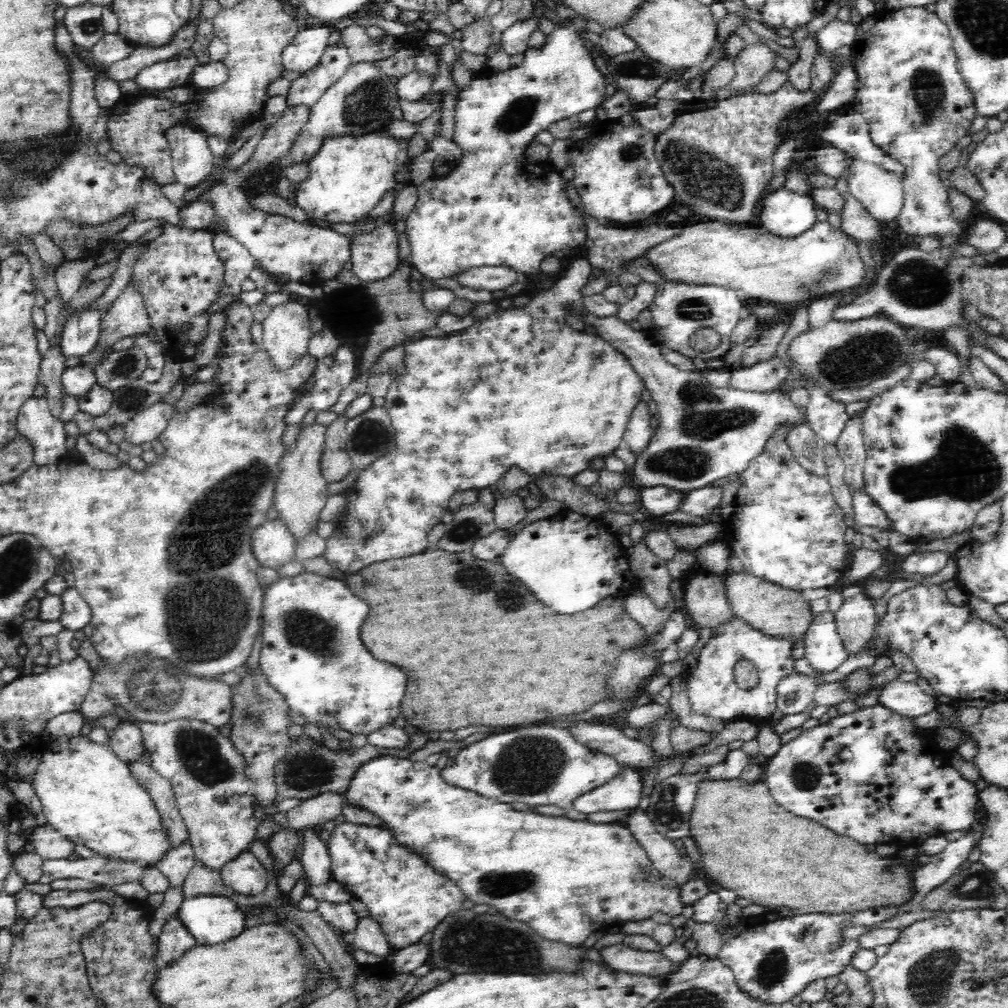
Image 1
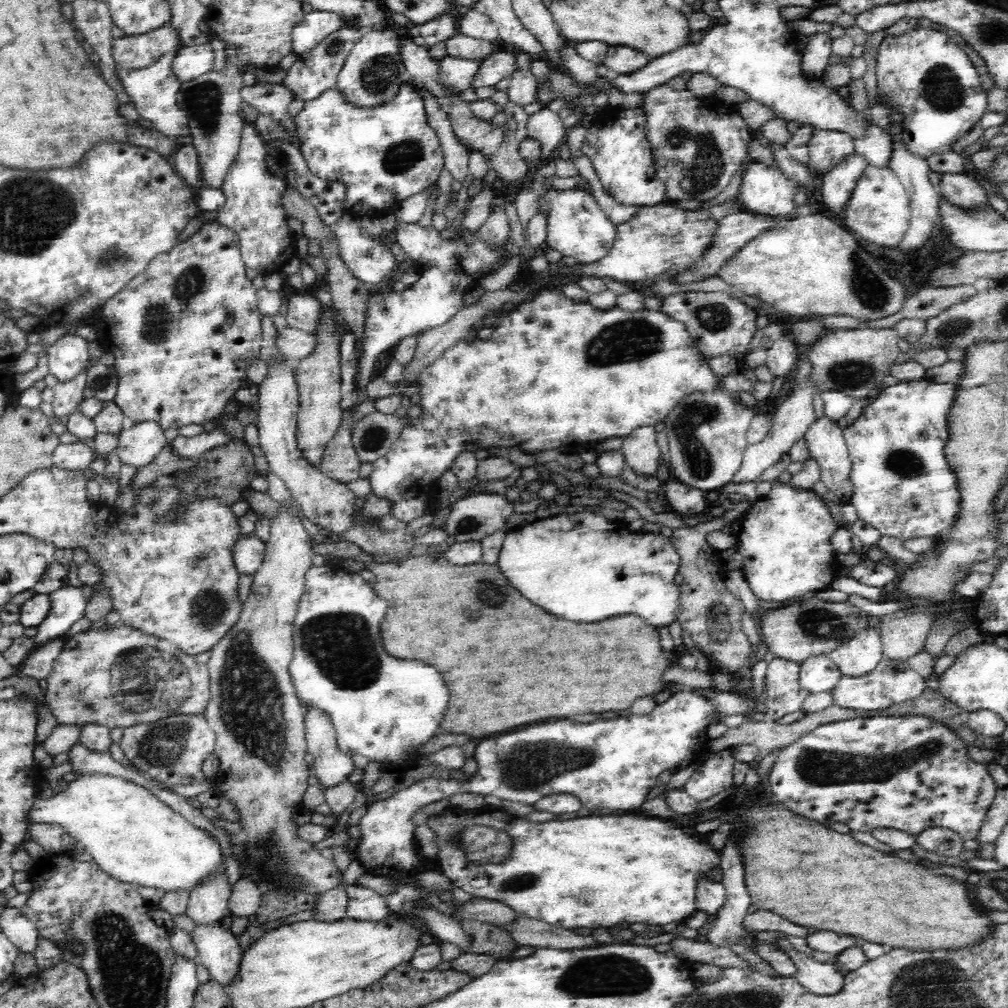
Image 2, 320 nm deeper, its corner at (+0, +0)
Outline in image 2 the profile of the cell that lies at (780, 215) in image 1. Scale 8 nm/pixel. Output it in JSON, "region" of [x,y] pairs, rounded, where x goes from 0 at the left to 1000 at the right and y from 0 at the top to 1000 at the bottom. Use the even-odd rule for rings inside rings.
{"region":[[[746,159],[736,171],[734,194],[738,208],[786,218],[792,204],[788,201],[791,184],[771,166]]]}

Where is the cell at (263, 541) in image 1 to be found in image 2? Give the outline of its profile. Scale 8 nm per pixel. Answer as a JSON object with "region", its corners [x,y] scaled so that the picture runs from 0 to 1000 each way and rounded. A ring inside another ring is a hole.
{"region":[[[252,529],[238,531],[238,536],[232,540],[230,545],[230,554],[238,569],[251,570],[261,559],[263,550],[263,539]]]}

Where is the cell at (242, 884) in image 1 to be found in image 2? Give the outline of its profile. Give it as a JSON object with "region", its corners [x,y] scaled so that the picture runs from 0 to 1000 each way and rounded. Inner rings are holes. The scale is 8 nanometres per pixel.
{"region":[[[242,870],[236,872],[229,881],[227,891],[228,909],[250,909],[256,903],[260,893],[261,885],[255,880],[255,876]]]}

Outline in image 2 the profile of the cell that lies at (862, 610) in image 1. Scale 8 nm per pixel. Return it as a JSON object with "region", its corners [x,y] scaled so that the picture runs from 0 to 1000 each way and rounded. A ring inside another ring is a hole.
{"region":[[[870,620],[845,629],[831,642],[822,651],[837,671],[853,672],[863,669],[877,654]]]}

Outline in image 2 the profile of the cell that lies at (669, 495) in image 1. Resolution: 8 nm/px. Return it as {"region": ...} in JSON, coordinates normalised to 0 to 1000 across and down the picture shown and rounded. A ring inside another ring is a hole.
{"region":[[[664,476],[657,479],[663,495],[663,505],[680,513],[694,510],[702,506],[702,496],[697,486],[685,484],[675,477]]]}

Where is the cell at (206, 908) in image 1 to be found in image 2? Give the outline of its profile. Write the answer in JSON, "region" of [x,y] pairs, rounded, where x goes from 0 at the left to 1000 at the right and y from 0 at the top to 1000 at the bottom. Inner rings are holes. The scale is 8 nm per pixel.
{"region":[[[219,915],[208,919],[194,919],[188,926],[191,938],[196,941],[194,954],[201,956],[209,970],[222,979],[238,958],[240,942],[236,929],[220,919]]]}

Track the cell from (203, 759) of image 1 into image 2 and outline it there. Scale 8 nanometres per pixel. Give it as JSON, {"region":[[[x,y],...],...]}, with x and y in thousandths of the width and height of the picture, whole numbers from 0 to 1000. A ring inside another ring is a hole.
{"region":[[[221,858],[188,883],[186,909],[193,919],[208,919],[227,907],[229,880]]]}

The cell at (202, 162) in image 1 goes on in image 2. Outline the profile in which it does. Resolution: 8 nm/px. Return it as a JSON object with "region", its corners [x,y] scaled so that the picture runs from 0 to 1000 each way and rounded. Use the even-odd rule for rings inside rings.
{"region":[[[175,50],[165,52],[153,63],[149,63],[143,67],[129,68],[116,65],[116,76],[121,81],[125,93],[129,96],[128,101],[131,102],[138,114],[146,120],[153,122],[153,128],[159,130],[161,134],[170,138],[178,135],[188,134],[187,126],[187,117],[176,102],[177,91],[182,82],[171,72],[171,62],[175,56]]]}

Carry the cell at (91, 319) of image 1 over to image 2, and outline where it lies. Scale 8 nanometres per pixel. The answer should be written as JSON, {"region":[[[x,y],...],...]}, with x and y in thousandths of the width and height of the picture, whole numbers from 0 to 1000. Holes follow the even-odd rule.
{"region":[[[65,331],[48,345],[49,370],[58,376],[58,380],[75,375],[87,363],[88,338],[75,331]]]}

